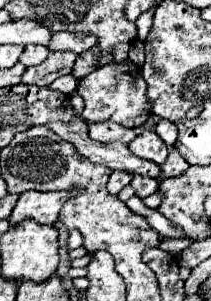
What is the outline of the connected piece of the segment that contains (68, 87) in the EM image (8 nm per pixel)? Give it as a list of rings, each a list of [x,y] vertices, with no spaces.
[[[68,74],[68,76],[56,78],[56,82],[50,84],[50,90],[58,90],[58,92],[62,92],[62,94],[72,94],[72,92],[76,90],[76,86],[78,86],[78,80]]]

